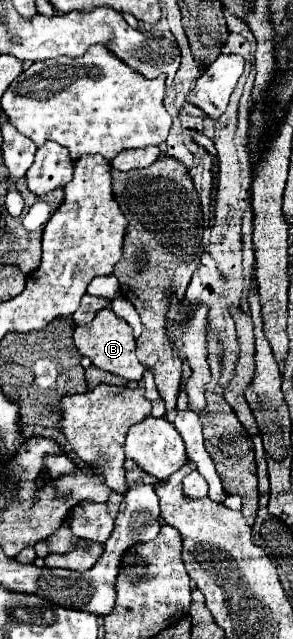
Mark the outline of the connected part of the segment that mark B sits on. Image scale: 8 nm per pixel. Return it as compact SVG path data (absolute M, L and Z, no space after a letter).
M104 308L96 314L96 318L90 324L76 326L72 338L74 338L74 344L80 350L80 354L88 356L94 366L98 366L110 374L122 376L126 380L142 380L142 374L146 368L136 358L136 352L134 352L136 340L132 336L132 328L124 320L116 318L116 314L112 310Z

